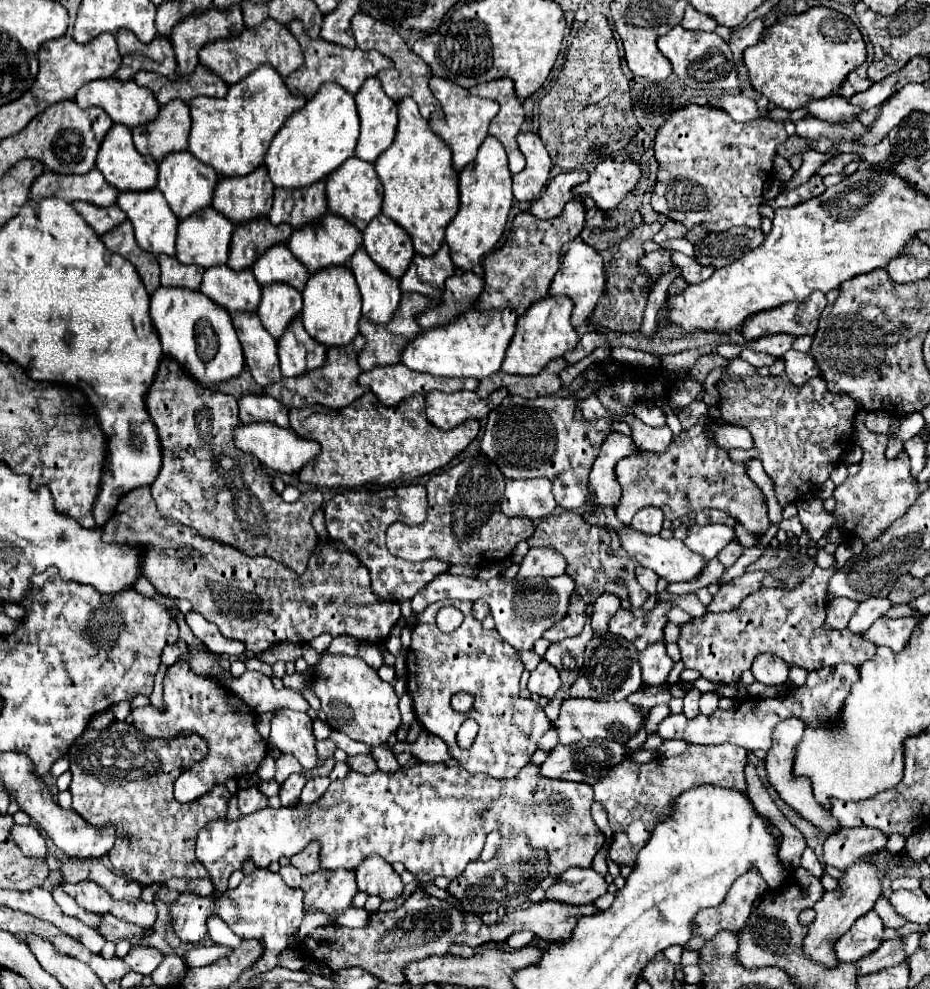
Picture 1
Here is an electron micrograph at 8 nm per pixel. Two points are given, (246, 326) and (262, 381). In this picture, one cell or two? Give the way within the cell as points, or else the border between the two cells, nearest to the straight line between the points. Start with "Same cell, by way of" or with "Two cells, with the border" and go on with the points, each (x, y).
Same cell, by way of (266, 367)

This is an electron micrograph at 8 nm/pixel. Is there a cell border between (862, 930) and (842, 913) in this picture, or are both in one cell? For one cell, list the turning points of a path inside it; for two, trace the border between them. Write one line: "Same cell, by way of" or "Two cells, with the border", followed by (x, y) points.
Two cells, with the border (840, 963), (835, 953), (835, 943), (851, 929), (859, 917), (874, 910)

